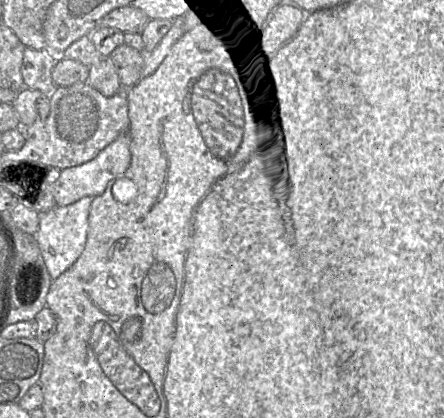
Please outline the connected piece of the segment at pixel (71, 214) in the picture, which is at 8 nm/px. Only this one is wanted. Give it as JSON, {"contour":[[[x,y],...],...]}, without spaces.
{"contour":[[[85,196],[70,205],[55,205],[49,211],[40,213],[40,224],[35,238],[52,281],[71,267],[83,252],[87,241],[88,217],[93,199],[94,197]]]}

